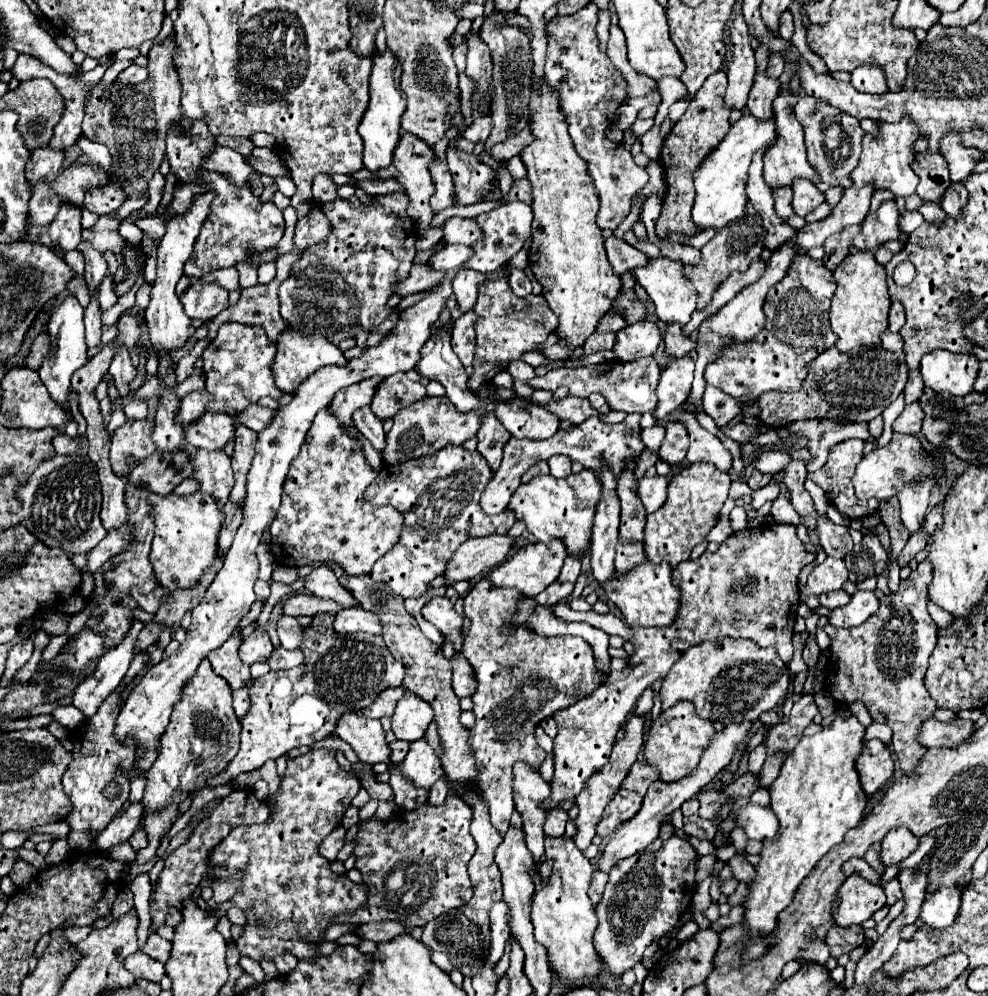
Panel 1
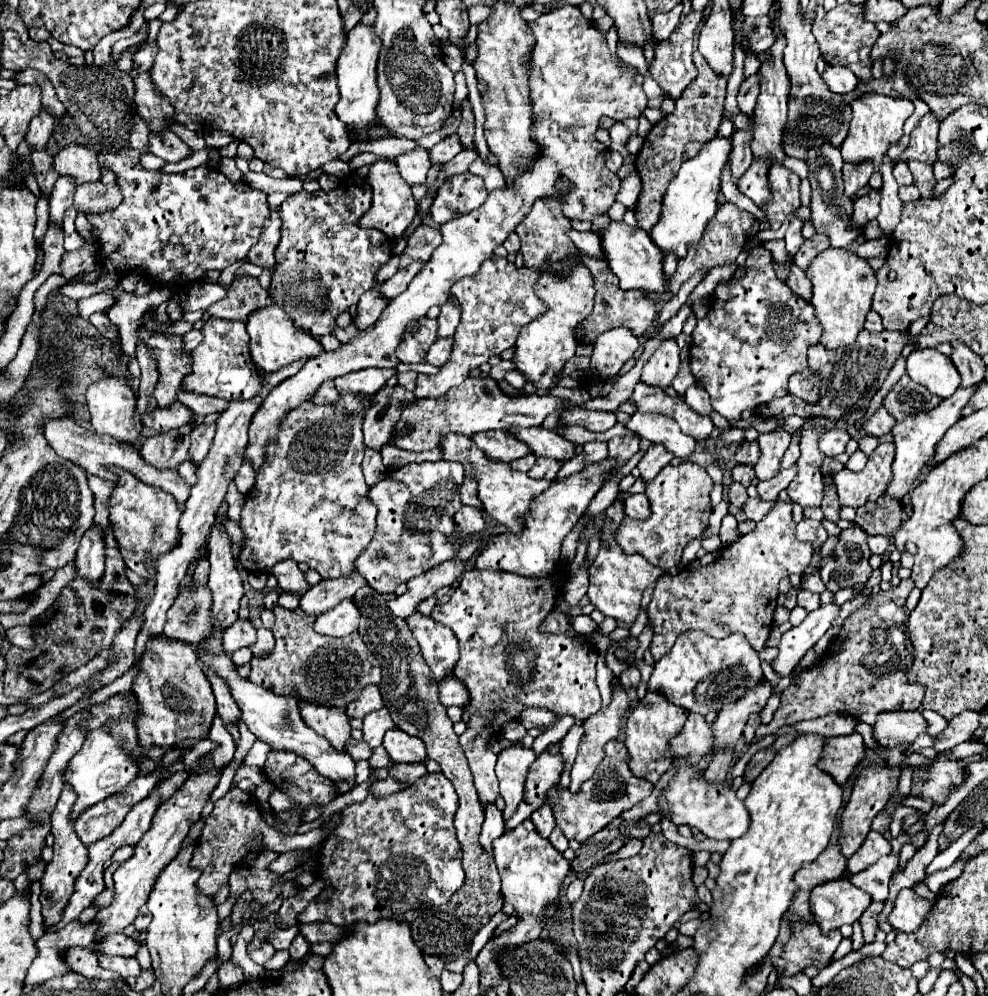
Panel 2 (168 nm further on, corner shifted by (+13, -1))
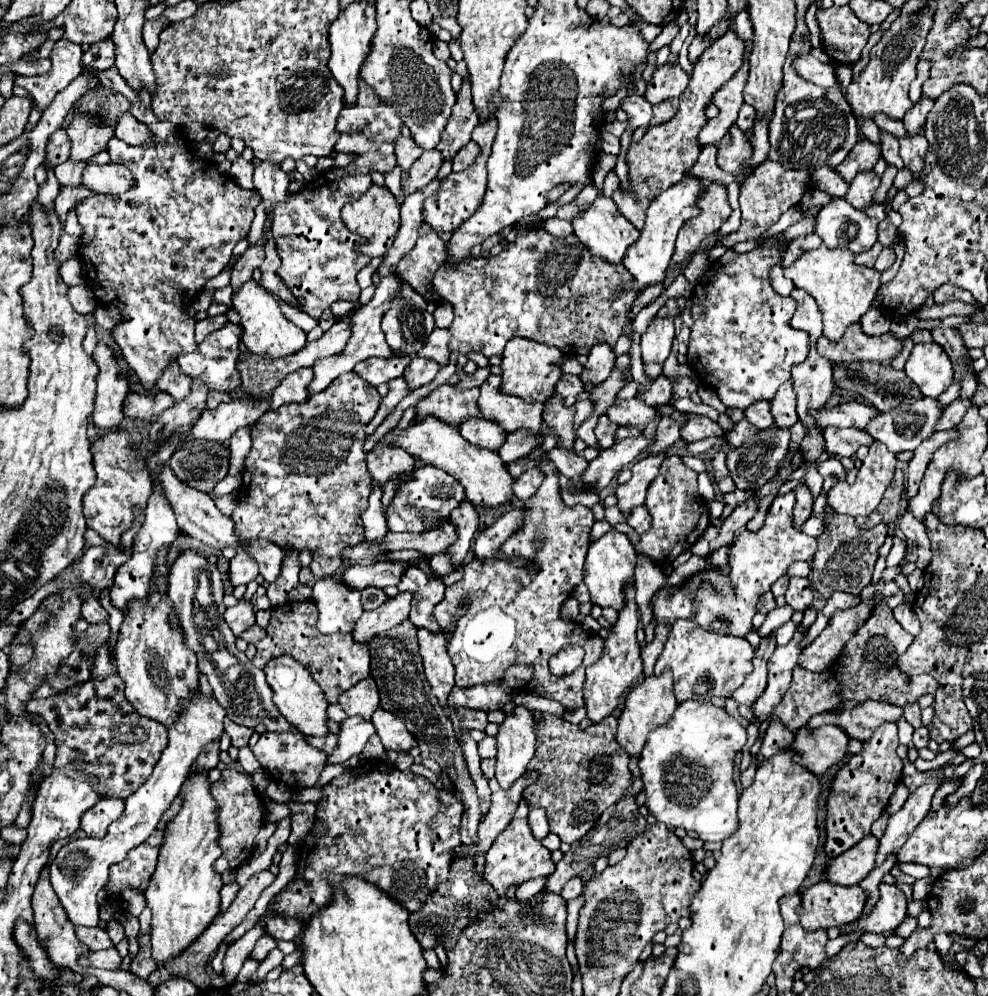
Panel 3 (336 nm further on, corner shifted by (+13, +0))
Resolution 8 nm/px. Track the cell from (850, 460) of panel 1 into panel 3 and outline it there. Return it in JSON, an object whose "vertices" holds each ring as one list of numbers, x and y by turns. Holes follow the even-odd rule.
{"vertices":[[826,428,824,440,826,440,826,450,836,456,852,456,858,450,858,446,862,444,870,446,874,442,872,436,856,428]]}

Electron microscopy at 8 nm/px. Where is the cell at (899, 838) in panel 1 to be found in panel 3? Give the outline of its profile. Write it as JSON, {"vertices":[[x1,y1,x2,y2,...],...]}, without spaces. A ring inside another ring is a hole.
{"vertices":[[868,834,856,846,846,850,844,854,832,858,826,866,826,876,832,884,838,886,854,886,860,884,862,878,874,868,878,840]]}

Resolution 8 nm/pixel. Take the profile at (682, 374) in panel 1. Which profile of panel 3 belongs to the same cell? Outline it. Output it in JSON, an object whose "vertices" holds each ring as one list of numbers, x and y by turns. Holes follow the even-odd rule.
{"vertices":[[670,316,652,320,646,334,642,336,644,364,652,364,652,362,664,364,672,352,672,340,674,340,674,320]]}

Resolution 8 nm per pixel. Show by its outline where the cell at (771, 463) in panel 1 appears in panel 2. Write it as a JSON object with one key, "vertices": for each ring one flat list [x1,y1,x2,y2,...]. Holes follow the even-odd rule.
{"vertices":[[742,441,736,449,736,461,738,463,750,463,754,465,760,457,760,449,756,445,756,441]]}

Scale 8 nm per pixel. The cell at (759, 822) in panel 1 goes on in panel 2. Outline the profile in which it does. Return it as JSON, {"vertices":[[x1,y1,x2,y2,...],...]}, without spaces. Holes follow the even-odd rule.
{"vertices":[[688,713,684,729,680,729,680,733,672,739,672,745,668,745,668,759,670,763,676,763,672,783,668,783,668,789,664,793,668,801,668,819,678,827,688,825,692,829,698,829,708,839,734,841,748,831,750,817,744,803,736,797,728,783,712,783,706,781,702,773,698,773,700,759,708,757,712,749,714,731,710,723,706,723,700,713]]}

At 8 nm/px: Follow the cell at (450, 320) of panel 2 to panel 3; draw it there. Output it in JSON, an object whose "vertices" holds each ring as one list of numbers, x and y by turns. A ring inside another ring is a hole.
{"vertices":[[434,328,434,332,428,336,428,342,426,346,418,352,418,356,424,356,424,358,432,358,436,360,438,364,446,366,448,364,448,342,450,342,452,334,448,328]]}

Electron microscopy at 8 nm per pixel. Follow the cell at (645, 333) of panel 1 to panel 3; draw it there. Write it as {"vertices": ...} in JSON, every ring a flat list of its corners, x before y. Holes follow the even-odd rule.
{"vertices":[[596,344,592,352,588,354,588,362,584,364,584,372,580,374,582,382,592,382,592,384,602,384,616,362,614,348,608,344]]}

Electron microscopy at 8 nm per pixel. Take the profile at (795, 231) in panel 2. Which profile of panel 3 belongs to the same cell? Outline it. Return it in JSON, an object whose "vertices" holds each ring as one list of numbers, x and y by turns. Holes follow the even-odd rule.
{"vertices":[[778,262,778,264,772,268,770,280,772,280,774,290,776,290,780,296,790,296,790,292,794,290,792,280,788,280,788,278,784,276,784,266,782,266,782,262]]}

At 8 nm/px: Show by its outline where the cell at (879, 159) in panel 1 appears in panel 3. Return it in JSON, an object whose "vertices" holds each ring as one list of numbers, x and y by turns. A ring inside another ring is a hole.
{"vertices":[[918,12,916,16,904,16,904,20,896,18,890,30,882,36,882,40,870,50,868,66,864,68,858,80,850,82,844,94,858,120,874,120,874,116,878,114,902,120,906,110,912,108,912,102,908,98,908,86,916,78,918,56,922,52,930,26,932,26,932,12]]}

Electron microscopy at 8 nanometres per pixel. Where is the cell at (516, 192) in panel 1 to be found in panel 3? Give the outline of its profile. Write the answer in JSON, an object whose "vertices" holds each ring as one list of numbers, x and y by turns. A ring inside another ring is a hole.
{"vertices":[[468,142,464,148,460,148,460,152,454,156,454,170,460,172,464,168,468,168,472,162,476,162,476,158,480,156,480,146,476,142]]}

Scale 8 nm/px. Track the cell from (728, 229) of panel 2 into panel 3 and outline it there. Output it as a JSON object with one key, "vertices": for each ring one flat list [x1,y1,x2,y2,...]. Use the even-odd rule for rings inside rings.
{"vertices":[[712,182,706,188,704,196,700,196,700,208,702,214,688,220,688,224,684,224,684,228,680,230,672,266,684,268,690,262,690,258,698,252,702,240,706,240,712,234,718,234,722,222,728,220,732,208,726,198,726,188,722,184]]}

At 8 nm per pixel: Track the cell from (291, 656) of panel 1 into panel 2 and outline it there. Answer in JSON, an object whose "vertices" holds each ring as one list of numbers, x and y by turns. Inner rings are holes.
{"vertices":[[260,627,260,629,258,629,258,639,256,639,256,643,254,643,250,649,252,649,252,653,258,655,258,657,270,653,270,649,274,649,274,637,272,637,272,631]]}

